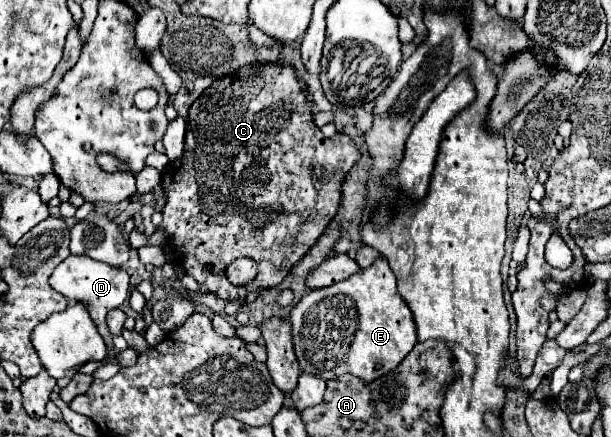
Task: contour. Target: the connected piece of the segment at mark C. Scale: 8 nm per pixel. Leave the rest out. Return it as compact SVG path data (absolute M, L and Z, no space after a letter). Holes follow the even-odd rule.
M245 66L239 72L235 72L233 76L223 76L221 80L213 82L213 86L209 90L205 90L201 94L201 98L191 106L189 110L189 118L187 118L187 136L185 136L185 154L179 160L173 160L165 166L163 176L161 176L161 186L165 192L165 206L163 206L163 222L159 224L159 230L165 232L165 248L167 252L173 256L173 262L189 276L193 276L203 288L207 288L211 294L223 298L223 300L239 300L245 298L249 292L261 292L265 288L273 288L277 286L287 274L289 270L307 254L307 250L317 242L317 238L325 232L325 228L329 226L329 222L333 220L333 216L337 214L339 206L341 206L341 184L345 174L351 170L353 164L357 164L357 160L361 158L361 148L353 142L351 136L347 134L335 134L333 138L325 138L321 134L321 130L315 126L313 122L313 114L311 114L311 104L307 100L307 92L303 88L303 84L295 78L295 72L291 66ZM241 256L249 256L253 260L259 262L259 274L253 282L249 282L247 286L233 286L227 278L225 278L225 268ZM207 264L213 264L213 272L205 272L203 268Z

